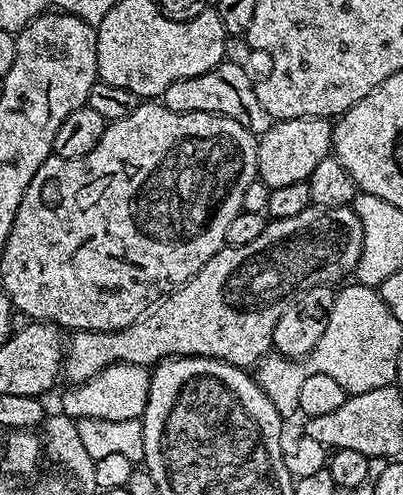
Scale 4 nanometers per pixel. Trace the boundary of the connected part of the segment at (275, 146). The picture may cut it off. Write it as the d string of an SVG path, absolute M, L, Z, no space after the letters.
M283 119L274 122L266 135L257 141L257 178L270 189L279 185L295 185L295 181L307 181L311 173L315 173L315 165L319 161L330 158L333 149L333 123L327 119Z

